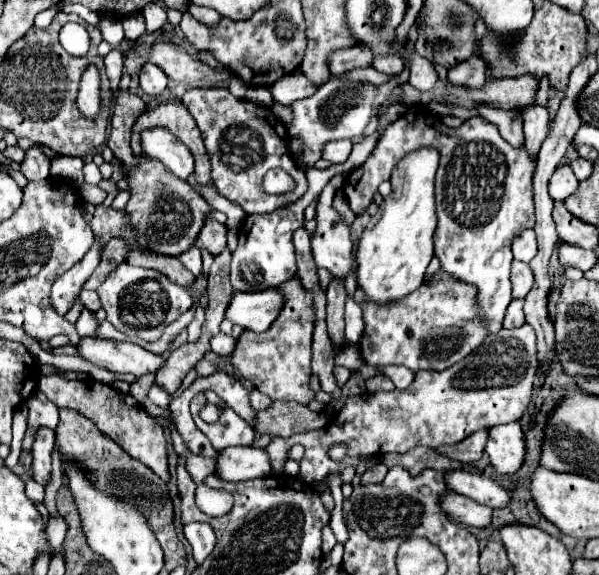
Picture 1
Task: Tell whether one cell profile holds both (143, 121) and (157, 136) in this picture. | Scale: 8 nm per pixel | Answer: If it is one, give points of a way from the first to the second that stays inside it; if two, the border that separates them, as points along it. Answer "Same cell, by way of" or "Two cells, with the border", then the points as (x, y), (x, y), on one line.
Two cells, with the border (142, 155), (140, 133), (144, 129), (152, 129), (152, 127), (166, 127), (192, 152), (195, 161), (195, 172)

